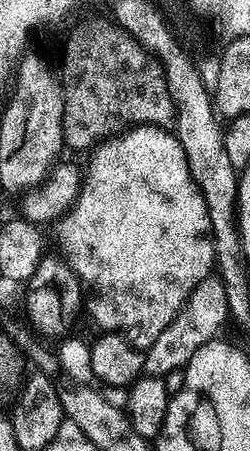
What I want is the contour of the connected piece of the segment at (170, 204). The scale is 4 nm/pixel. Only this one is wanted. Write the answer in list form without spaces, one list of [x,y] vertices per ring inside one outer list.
[[[132,127],[119,134],[103,139],[98,146],[89,152],[90,164],[84,167],[82,187],[78,190],[75,201],[61,219],[57,220],[58,247],[61,258],[76,273],[76,277],[84,288],[84,311],[90,314],[90,319],[99,327],[102,333],[121,335],[123,340],[131,346],[145,349],[168,329],[172,317],[176,317],[178,310],[186,303],[186,299],[196,289],[200,281],[206,279],[215,270],[213,237],[211,235],[208,205],[202,196],[201,189],[192,177],[188,167],[188,157],[181,147],[173,130],[164,127]]]

